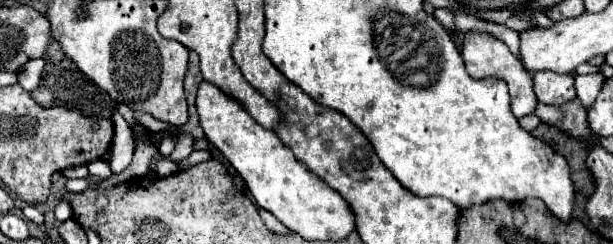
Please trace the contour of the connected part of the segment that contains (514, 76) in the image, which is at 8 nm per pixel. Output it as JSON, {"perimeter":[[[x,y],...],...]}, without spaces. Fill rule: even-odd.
{"perimeter":[[[465,32],[463,34],[463,46],[461,46],[461,56],[465,62],[465,68],[469,72],[469,76],[473,78],[485,78],[485,76],[495,76],[501,78],[509,84],[509,94],[511,94],[511,110],[515,114],[515,118],[527,116],[535,110],[537,106],[537,98],[533,92],[533,78],[531,74],[523,68],[523,64],[509,52],[509,48],[505,46],[505,42],[497,40],[495,36],[487,34],[487,32]]]}

